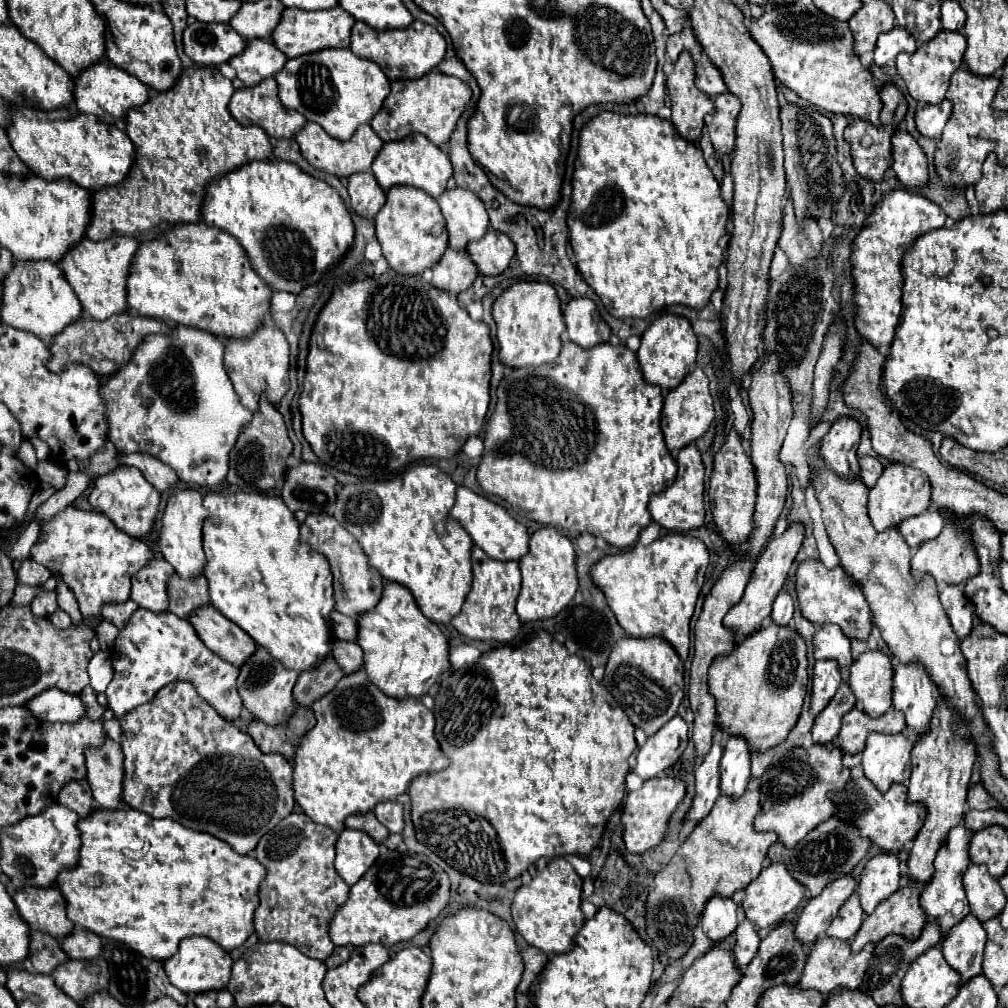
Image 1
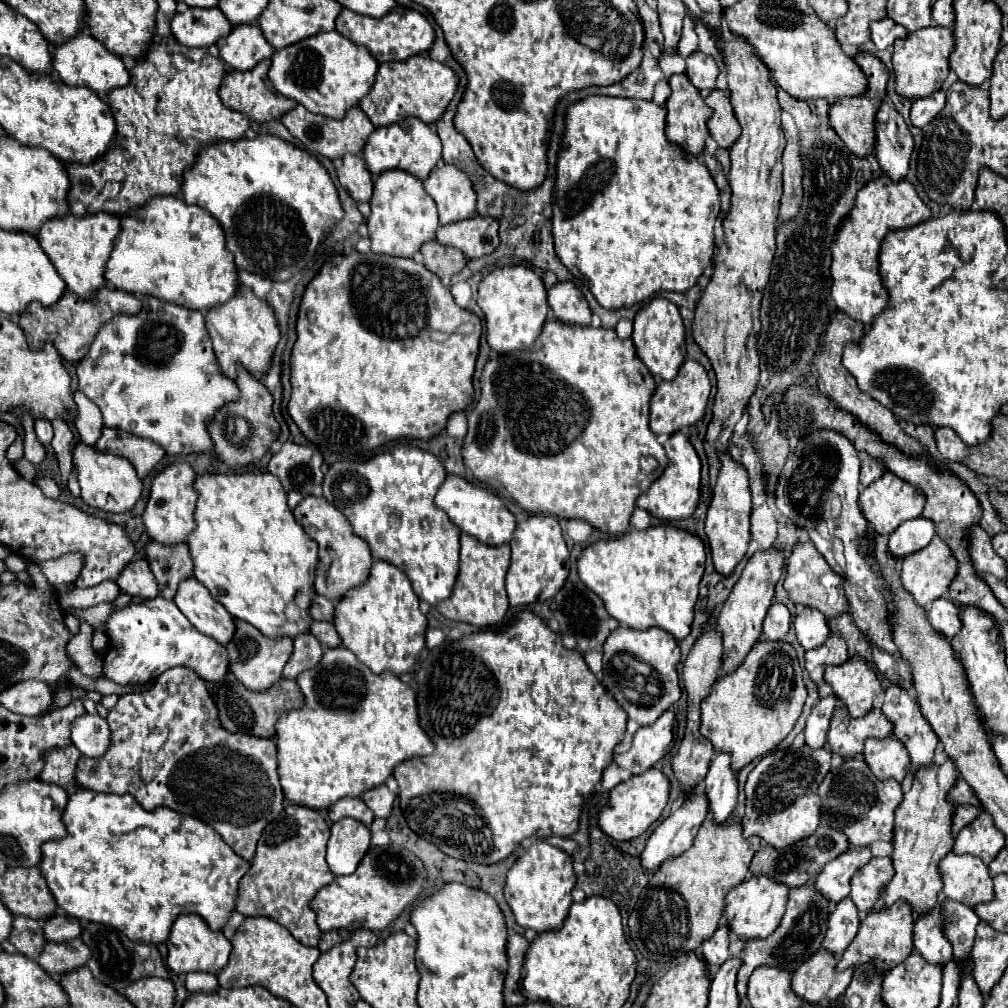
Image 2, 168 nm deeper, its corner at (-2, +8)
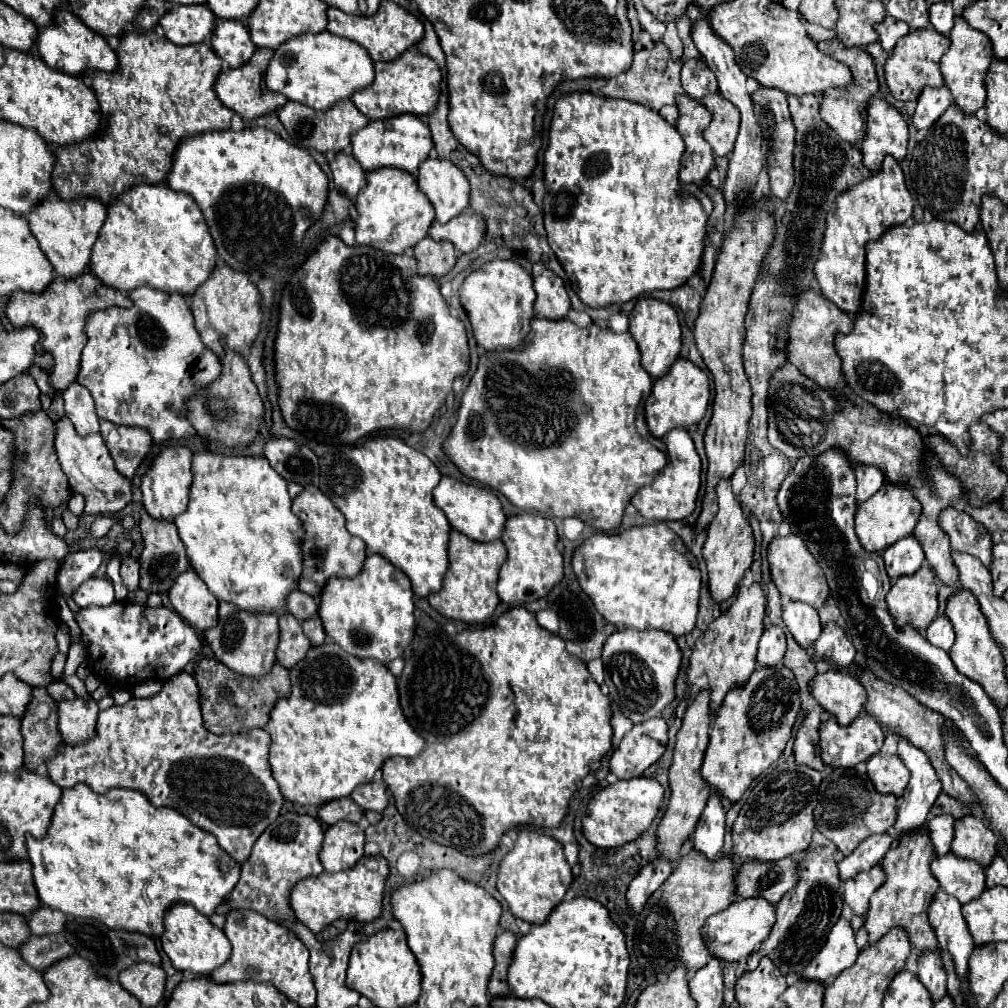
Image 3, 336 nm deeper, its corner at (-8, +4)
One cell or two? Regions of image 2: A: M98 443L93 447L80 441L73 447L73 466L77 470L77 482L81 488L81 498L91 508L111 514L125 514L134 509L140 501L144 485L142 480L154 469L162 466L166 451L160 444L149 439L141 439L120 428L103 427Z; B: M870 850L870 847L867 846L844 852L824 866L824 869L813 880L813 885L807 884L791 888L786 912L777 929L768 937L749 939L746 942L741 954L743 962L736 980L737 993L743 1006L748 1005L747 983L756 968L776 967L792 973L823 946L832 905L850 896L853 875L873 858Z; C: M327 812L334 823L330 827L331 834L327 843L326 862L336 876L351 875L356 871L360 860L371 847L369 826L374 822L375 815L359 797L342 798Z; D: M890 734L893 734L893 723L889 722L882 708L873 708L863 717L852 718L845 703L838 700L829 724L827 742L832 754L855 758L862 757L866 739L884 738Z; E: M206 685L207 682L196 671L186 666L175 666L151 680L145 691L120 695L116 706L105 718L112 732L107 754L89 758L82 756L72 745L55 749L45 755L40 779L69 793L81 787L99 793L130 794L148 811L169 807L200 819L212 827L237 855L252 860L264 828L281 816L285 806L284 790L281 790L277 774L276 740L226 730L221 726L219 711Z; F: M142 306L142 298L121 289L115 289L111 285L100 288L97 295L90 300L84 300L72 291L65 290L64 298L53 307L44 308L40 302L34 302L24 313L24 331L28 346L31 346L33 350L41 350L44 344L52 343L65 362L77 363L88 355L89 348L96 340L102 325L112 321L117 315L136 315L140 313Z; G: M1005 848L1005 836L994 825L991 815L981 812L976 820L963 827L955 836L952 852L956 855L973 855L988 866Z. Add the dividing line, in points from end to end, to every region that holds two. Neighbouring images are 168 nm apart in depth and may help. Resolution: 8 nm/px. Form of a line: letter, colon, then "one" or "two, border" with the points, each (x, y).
A: two, border (95, 446), (99, 451), (110, 451), (113, 454), (123, 456), (142, 479)
B: two, border (813, 885), (822, 895), (831, 905)
C: two, border (334, 822), (349, 816), (368, 826)
D: one
E: two, border (83, 756), (76, 763), (75, 772), (75, 780), (80, 786)
F: one
G: one

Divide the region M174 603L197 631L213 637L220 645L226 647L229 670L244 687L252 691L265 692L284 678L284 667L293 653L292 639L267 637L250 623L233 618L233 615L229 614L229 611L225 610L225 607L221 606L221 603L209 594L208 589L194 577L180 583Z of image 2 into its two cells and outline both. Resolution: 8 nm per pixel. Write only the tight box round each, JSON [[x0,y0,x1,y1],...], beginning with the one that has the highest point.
[[174,577,235,647],[226,618,293,692]]

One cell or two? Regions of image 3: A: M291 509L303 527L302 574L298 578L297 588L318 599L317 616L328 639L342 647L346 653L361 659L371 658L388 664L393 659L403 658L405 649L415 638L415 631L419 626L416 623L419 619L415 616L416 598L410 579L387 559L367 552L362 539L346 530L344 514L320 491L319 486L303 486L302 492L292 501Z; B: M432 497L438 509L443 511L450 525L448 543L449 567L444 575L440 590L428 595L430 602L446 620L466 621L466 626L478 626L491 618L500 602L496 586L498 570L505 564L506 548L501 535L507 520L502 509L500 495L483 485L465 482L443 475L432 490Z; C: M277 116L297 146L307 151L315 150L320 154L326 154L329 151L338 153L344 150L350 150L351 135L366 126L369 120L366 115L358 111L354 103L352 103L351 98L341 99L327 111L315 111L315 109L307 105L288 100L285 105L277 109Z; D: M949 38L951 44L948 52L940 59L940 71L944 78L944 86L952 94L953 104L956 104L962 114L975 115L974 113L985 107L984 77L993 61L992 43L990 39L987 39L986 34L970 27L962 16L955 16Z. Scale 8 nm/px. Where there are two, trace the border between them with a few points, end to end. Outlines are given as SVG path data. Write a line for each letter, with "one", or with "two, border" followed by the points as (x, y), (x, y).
A: two, border (368, 553), (356, 575), (332, 576), (319, 590), (318, 598)
B: two, border (451, 529), (454, 528), (474, 540), (500, 540)
C: one
D: one

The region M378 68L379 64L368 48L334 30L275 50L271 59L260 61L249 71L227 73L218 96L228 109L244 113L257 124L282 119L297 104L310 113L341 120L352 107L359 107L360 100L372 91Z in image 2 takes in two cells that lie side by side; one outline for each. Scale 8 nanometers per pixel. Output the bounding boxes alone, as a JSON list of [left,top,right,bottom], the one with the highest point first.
[[268,31,379,120],[218,59,297,123]]

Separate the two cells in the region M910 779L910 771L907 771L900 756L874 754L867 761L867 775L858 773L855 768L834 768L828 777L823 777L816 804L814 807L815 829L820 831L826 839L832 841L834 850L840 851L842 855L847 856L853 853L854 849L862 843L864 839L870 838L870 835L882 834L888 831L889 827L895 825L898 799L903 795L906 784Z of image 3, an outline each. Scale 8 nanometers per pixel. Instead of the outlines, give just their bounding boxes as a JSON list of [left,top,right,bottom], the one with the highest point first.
[[867,753,910,798],[814,768,899,856]]

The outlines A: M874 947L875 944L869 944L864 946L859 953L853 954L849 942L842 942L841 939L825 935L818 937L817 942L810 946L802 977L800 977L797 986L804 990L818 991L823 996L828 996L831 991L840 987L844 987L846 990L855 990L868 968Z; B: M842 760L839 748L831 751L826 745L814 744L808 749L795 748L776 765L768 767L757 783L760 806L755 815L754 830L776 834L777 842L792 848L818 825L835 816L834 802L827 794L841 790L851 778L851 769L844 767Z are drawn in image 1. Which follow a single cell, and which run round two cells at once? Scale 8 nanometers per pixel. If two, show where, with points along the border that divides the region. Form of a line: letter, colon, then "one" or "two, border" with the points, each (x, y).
A: one
B: one

